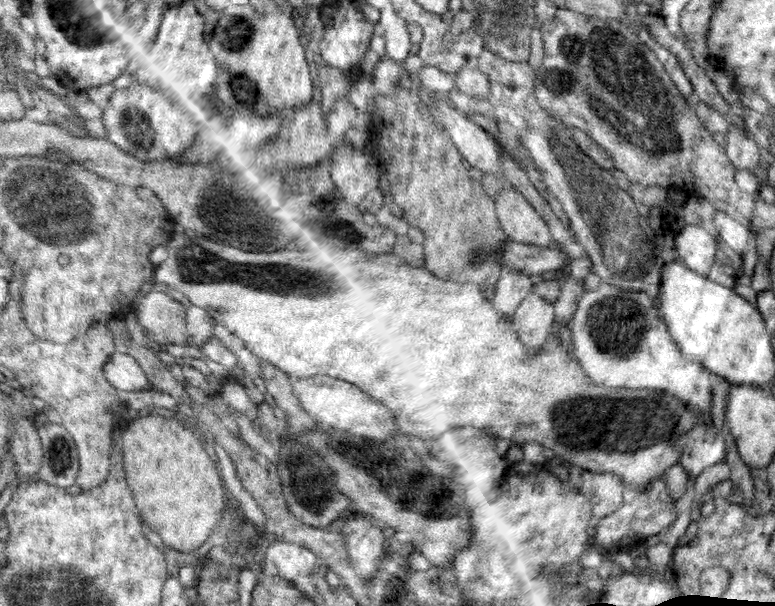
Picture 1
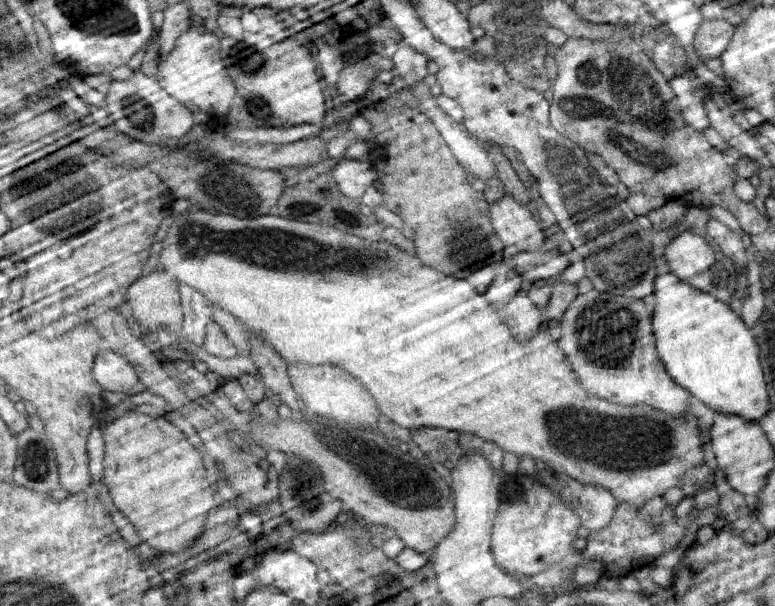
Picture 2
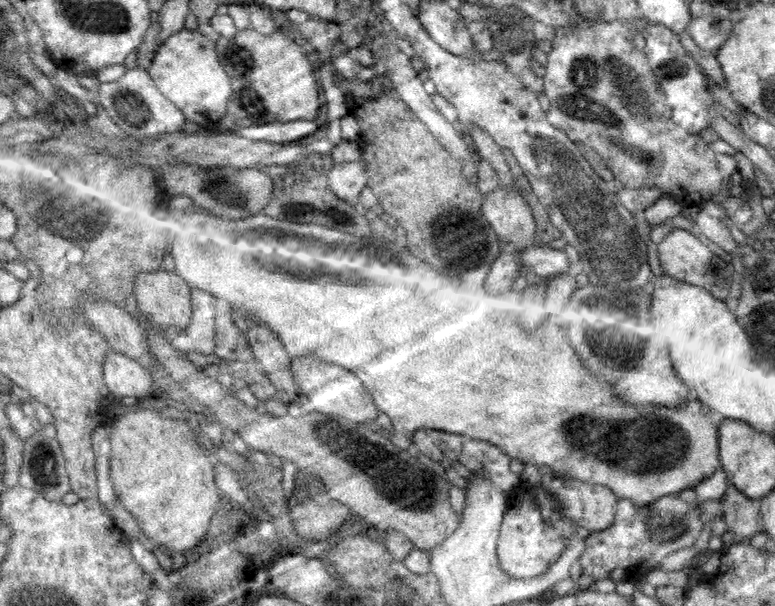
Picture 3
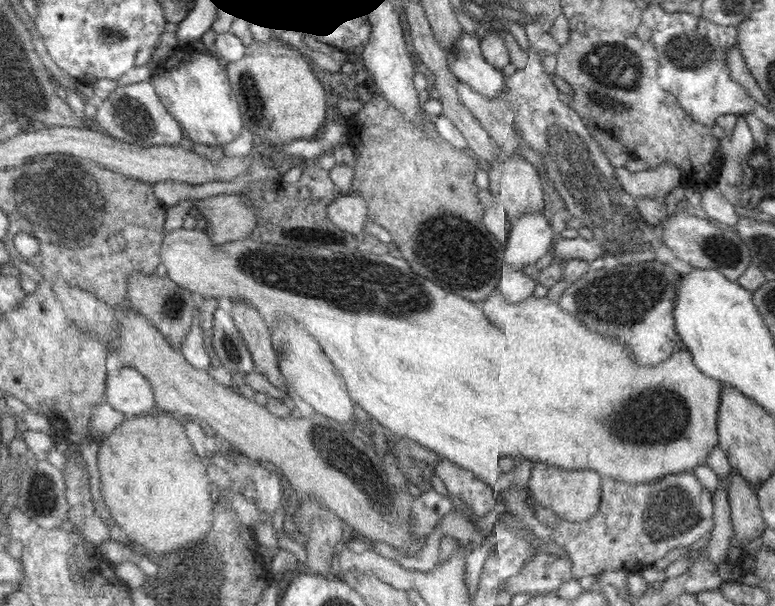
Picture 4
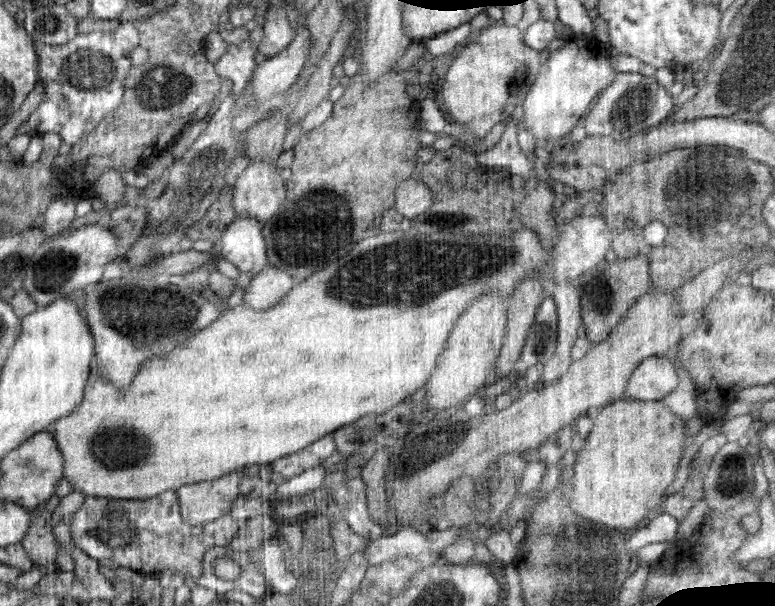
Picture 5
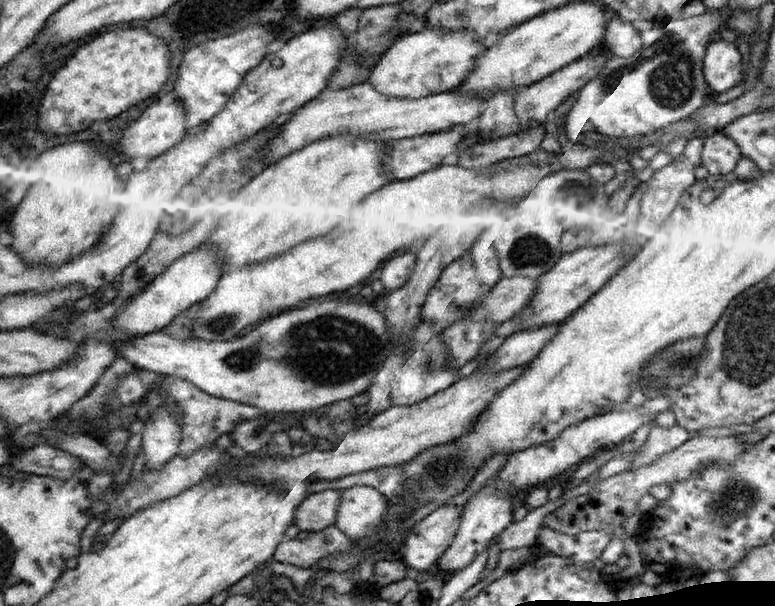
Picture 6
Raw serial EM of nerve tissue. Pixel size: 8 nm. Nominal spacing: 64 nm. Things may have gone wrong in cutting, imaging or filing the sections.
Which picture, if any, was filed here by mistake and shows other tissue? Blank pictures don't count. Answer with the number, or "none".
6

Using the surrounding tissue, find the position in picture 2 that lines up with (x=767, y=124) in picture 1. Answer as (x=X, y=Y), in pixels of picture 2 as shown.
(x=774, y=144)

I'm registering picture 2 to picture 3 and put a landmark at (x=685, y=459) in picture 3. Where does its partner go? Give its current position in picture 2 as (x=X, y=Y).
(x=678, y=457)

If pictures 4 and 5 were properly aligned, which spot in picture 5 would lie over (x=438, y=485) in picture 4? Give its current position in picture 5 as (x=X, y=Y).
(x=329, y=461)

